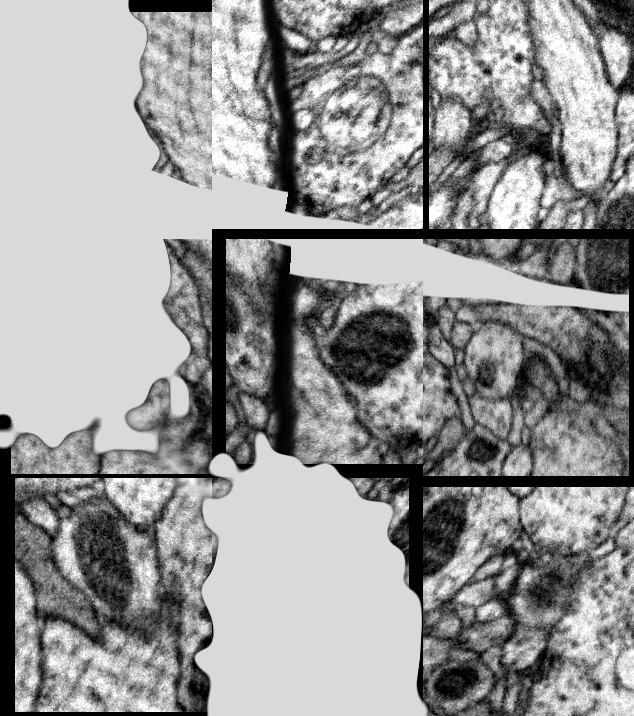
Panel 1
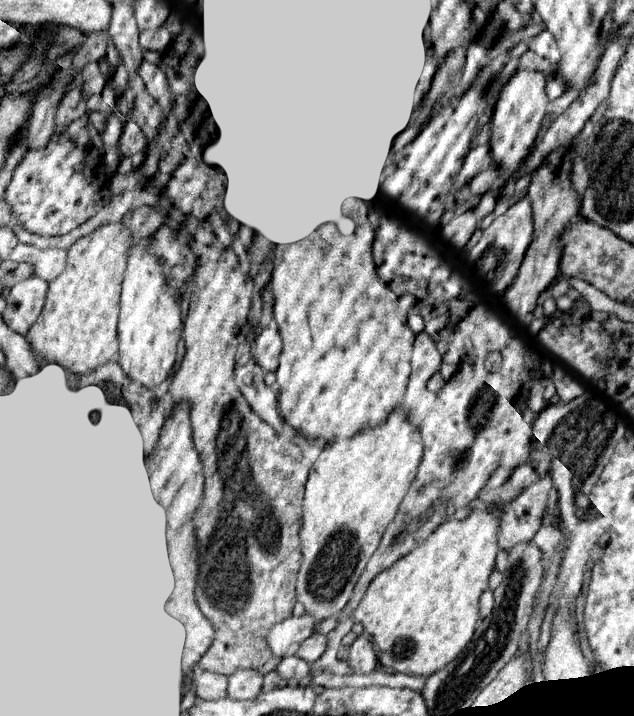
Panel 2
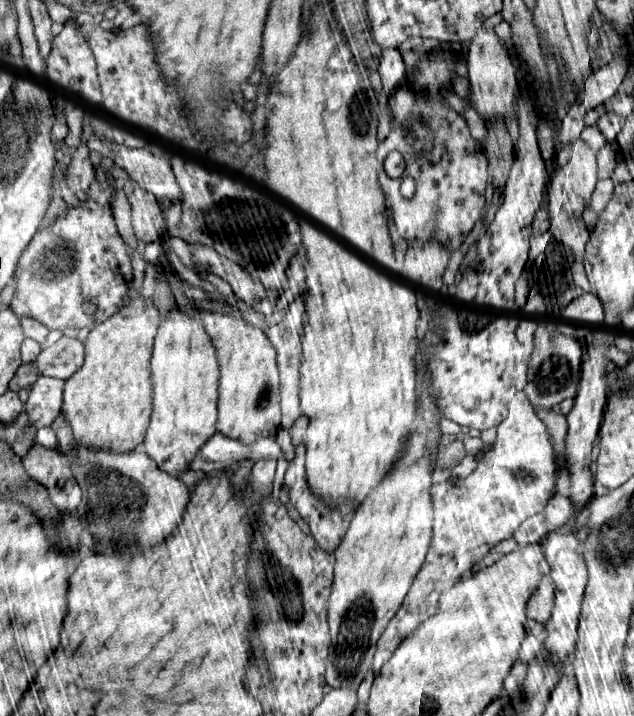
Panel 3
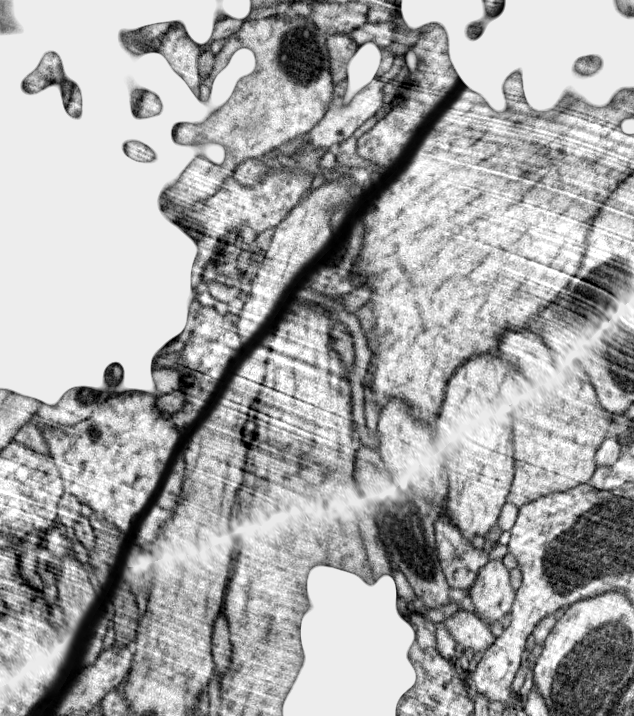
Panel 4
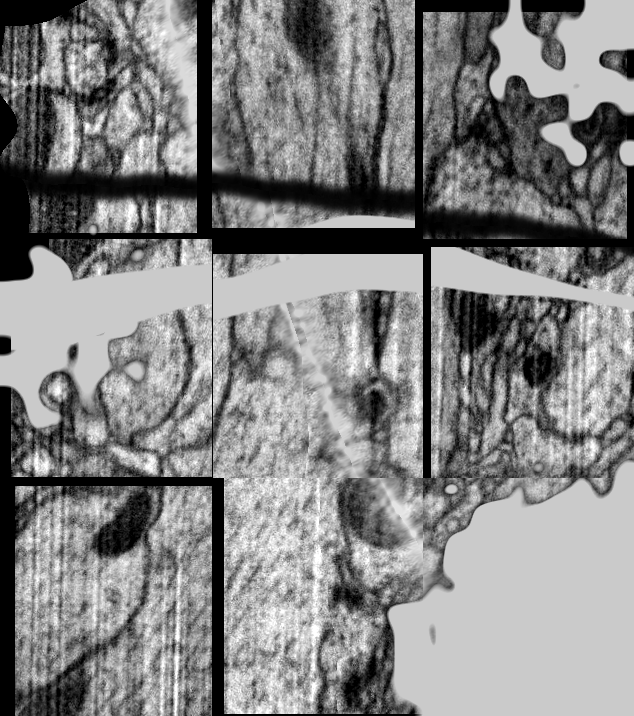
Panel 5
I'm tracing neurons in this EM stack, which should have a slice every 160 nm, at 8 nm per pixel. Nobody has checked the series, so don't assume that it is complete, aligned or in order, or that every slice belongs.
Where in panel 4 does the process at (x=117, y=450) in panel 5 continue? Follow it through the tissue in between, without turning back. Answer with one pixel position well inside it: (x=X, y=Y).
(x=525, y=349)

